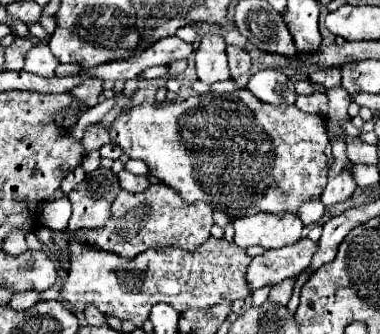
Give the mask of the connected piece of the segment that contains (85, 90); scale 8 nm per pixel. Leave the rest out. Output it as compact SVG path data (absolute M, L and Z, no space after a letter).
M88 77L88 79L82 81L76 89L72 89L72 95L78 97L80 101L84 101L86 107L98 105L100 93L102 93L102 81L96 79L96 77Z

